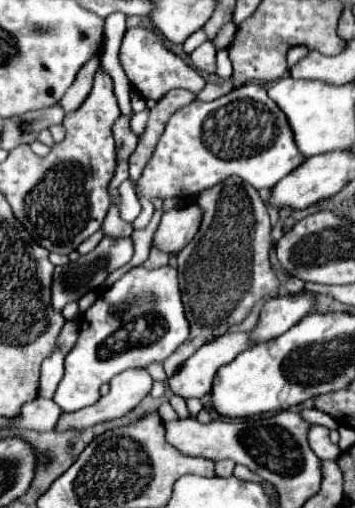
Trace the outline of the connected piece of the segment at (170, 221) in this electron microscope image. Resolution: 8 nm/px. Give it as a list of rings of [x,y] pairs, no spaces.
[[[196,204],[164,212],[158,224],[158,230],[154,232],[152,248],[166,254],[180,252],[194,238],[200,226],[200,218],[202,218],[202,212]]]

